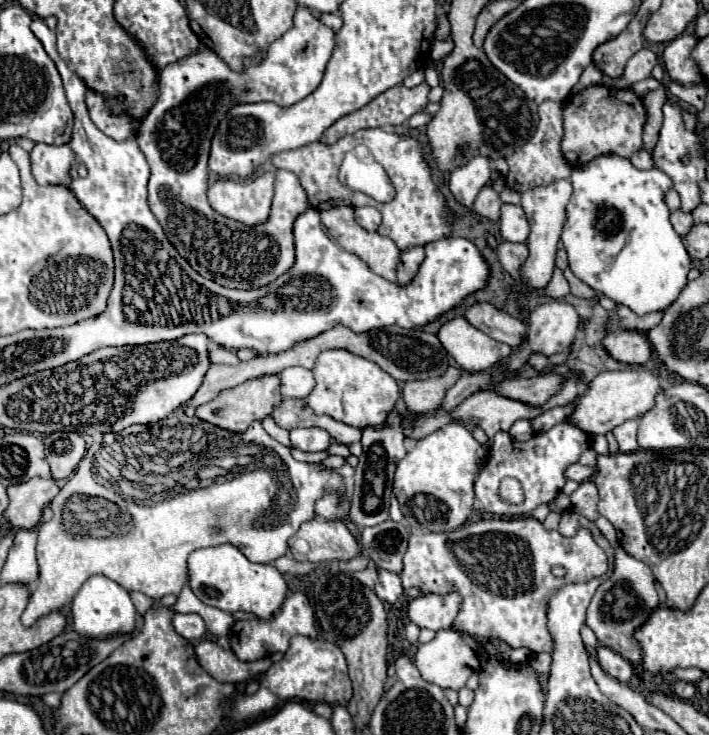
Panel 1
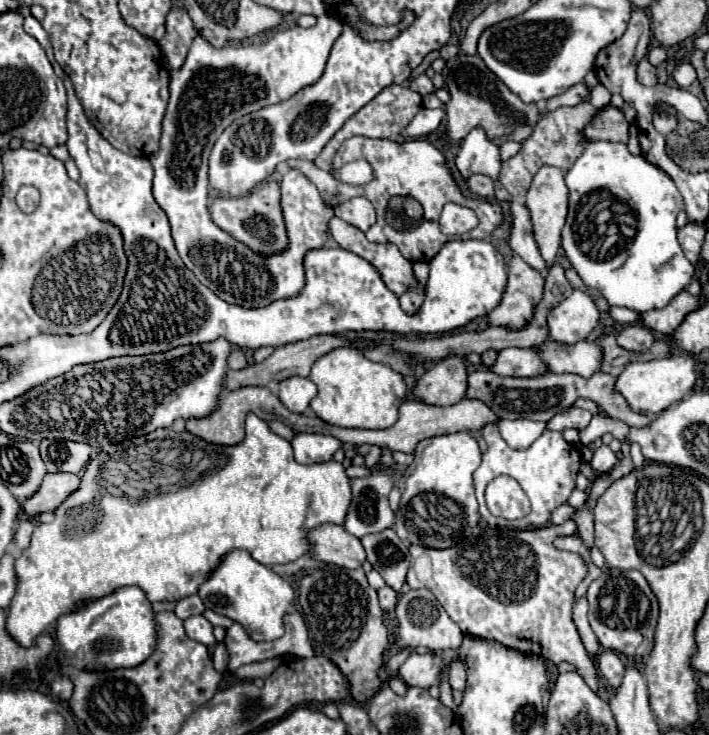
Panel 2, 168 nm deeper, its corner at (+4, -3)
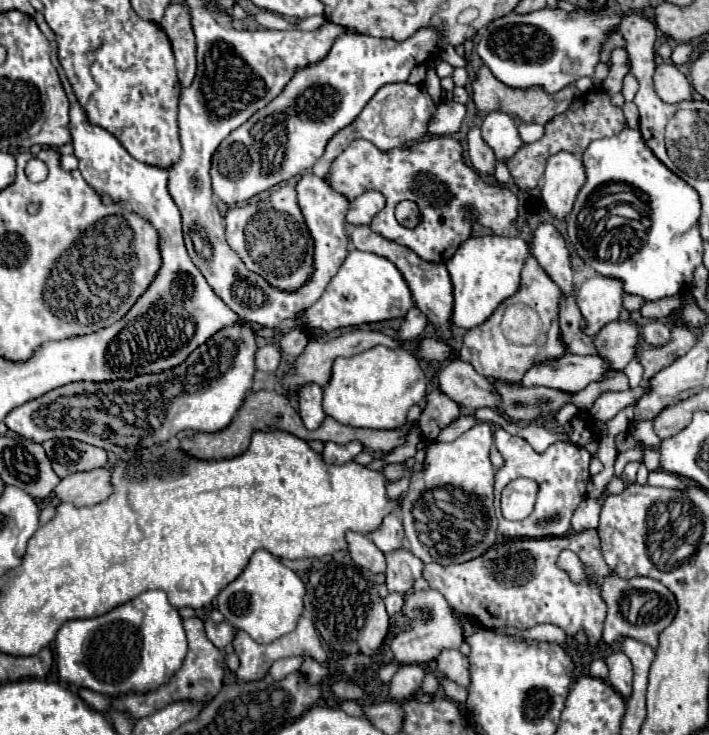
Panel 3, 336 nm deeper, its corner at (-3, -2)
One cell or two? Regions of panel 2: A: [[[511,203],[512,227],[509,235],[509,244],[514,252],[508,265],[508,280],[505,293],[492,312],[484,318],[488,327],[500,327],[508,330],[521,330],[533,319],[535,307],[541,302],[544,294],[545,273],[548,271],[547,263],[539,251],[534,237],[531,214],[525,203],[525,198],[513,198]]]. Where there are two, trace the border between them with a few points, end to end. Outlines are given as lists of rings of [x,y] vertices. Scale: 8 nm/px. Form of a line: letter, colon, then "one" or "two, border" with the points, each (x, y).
A: two, border (514, 255), (518, 254), (532, 267), (544, 274)

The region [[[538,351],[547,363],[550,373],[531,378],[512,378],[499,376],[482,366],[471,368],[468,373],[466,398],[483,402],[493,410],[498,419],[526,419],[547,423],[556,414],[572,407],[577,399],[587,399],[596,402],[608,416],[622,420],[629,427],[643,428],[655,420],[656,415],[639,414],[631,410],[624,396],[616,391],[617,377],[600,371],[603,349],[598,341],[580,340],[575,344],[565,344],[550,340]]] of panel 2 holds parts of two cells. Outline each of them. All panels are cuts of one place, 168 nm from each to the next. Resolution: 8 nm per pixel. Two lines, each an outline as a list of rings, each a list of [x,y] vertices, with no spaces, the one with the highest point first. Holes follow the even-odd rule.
[[[550,340],[538,351],[550,373],[573,373],[582,378],[591,378],[602,366],[603,349],[598,341],[580,340],[575,344],[565,344]]]
[[[480,366],[469,370],[466,398],[483,402],[493,410],[498,419],[526,419],[547,423],[556,414],[572,407],[577,399],[587,399],[596,402],[608,416],[622,420],[629,427],[643,428],[651,424],[656,415],[639,414],[631,410],[624,396],[616,391],[616,380],[616,376],[601,371],[596,372],[591,378],[582,378],[573,373],[548,373],[531,378],[512,378],[499,376],[490,369]]]

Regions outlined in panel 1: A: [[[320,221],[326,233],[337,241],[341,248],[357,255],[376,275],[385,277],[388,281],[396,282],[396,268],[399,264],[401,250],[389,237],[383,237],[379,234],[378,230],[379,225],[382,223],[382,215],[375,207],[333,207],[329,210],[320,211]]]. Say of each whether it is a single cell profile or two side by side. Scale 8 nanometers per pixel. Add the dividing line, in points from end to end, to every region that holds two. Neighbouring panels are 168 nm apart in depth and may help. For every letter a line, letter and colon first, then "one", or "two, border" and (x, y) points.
A: two, border (354, 208), (354, 220), (361, 227), (377, 232)

